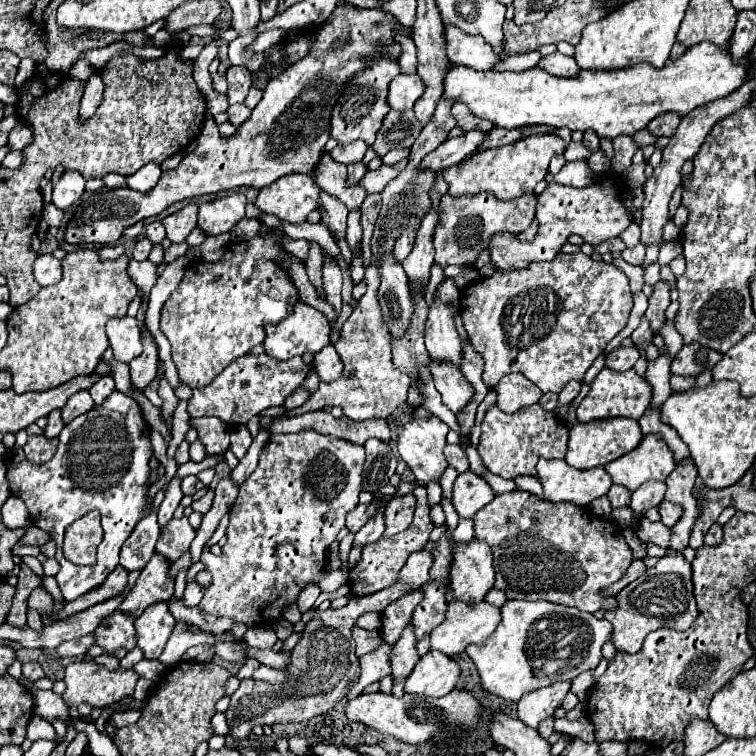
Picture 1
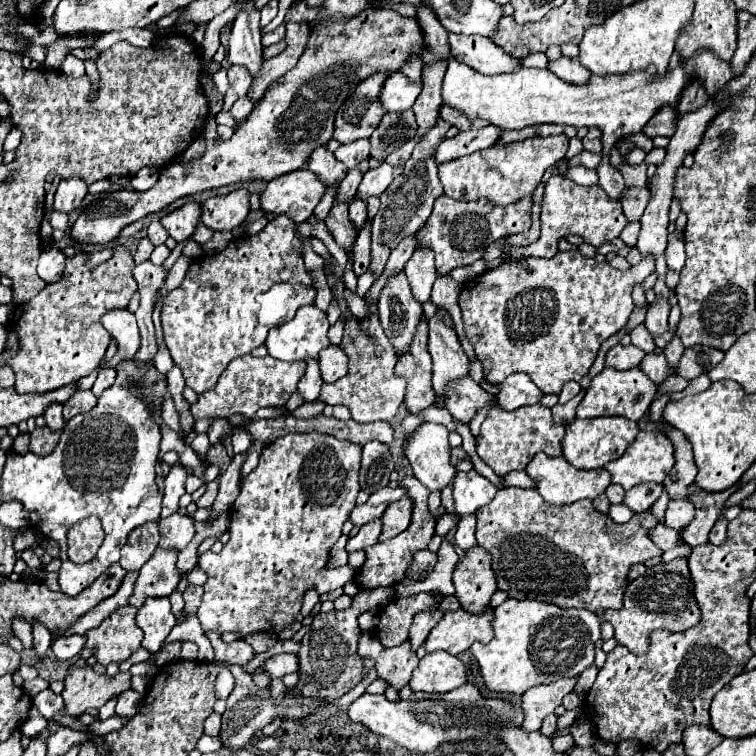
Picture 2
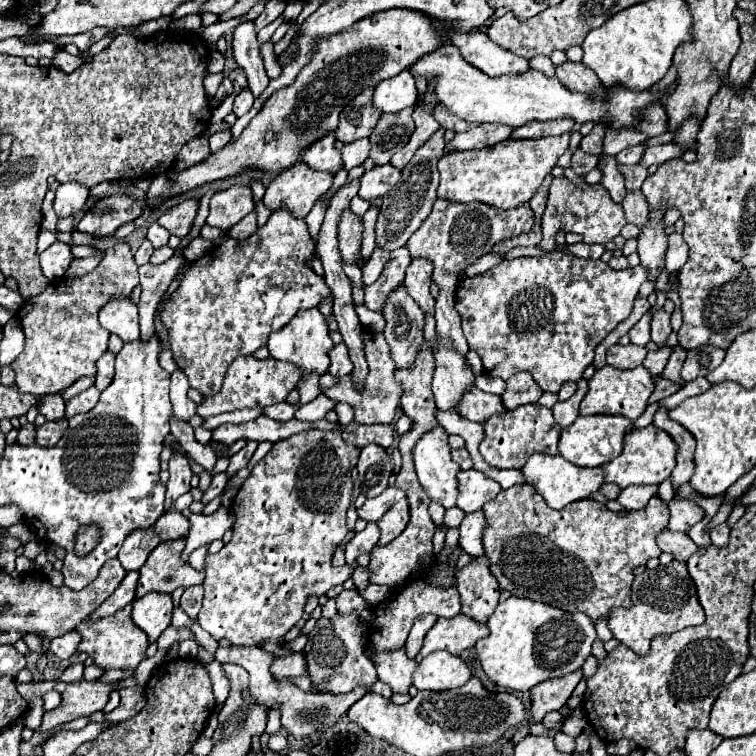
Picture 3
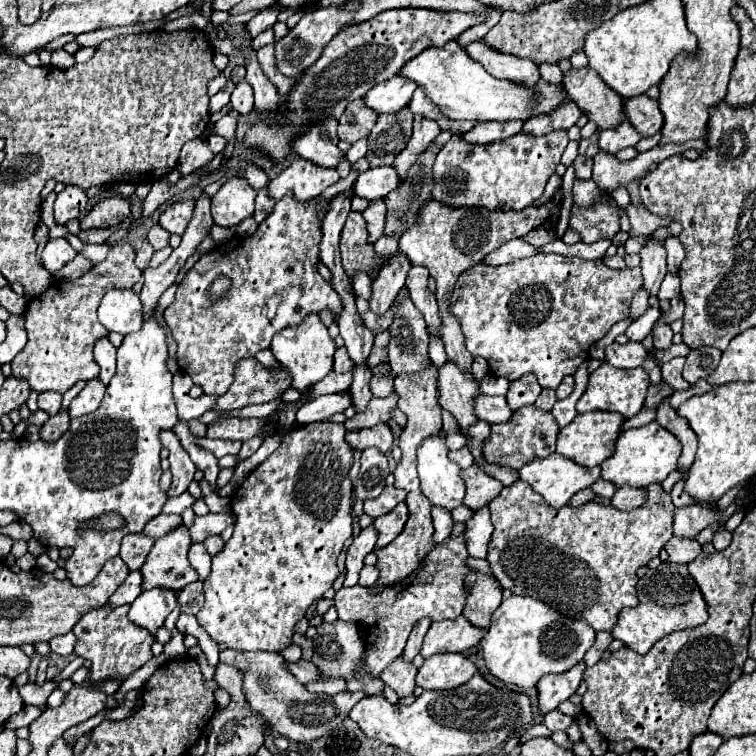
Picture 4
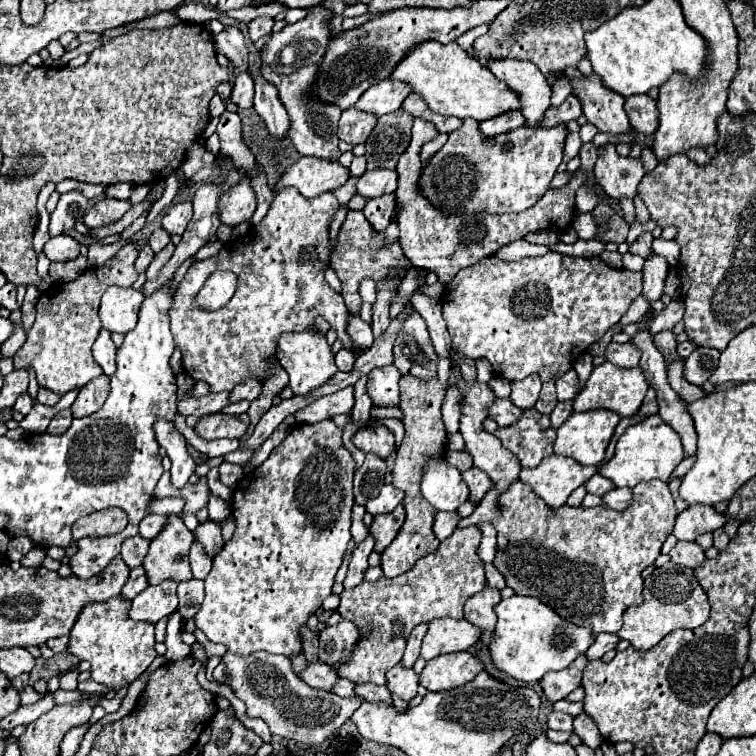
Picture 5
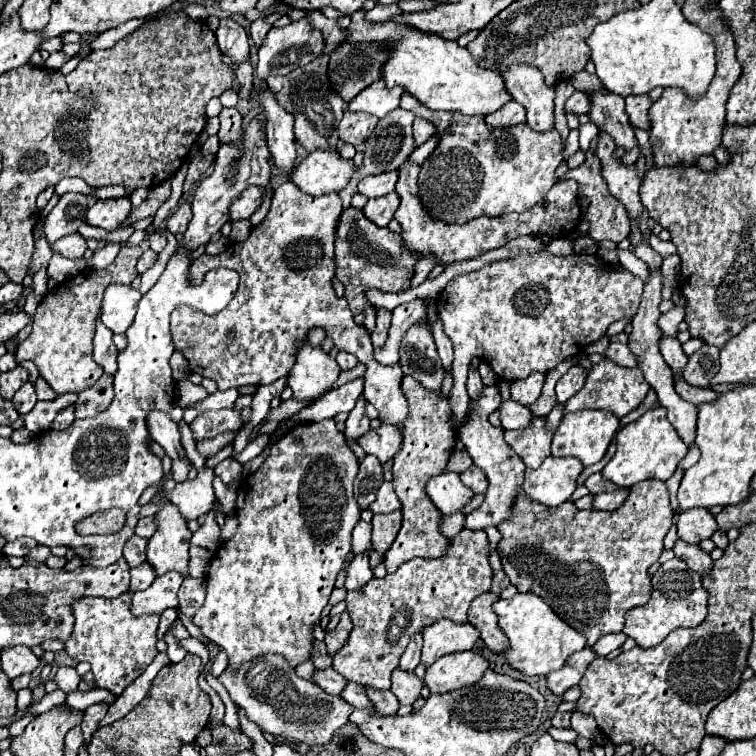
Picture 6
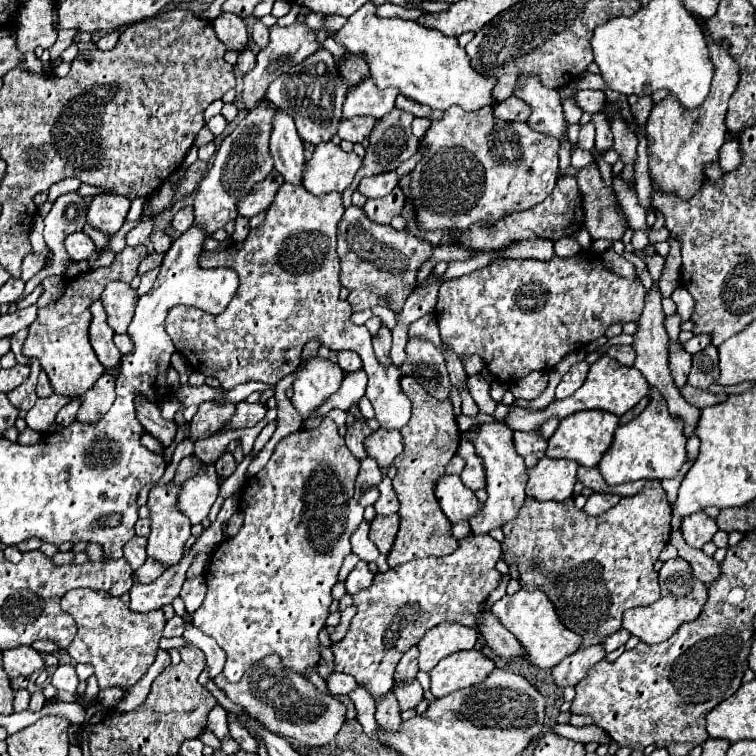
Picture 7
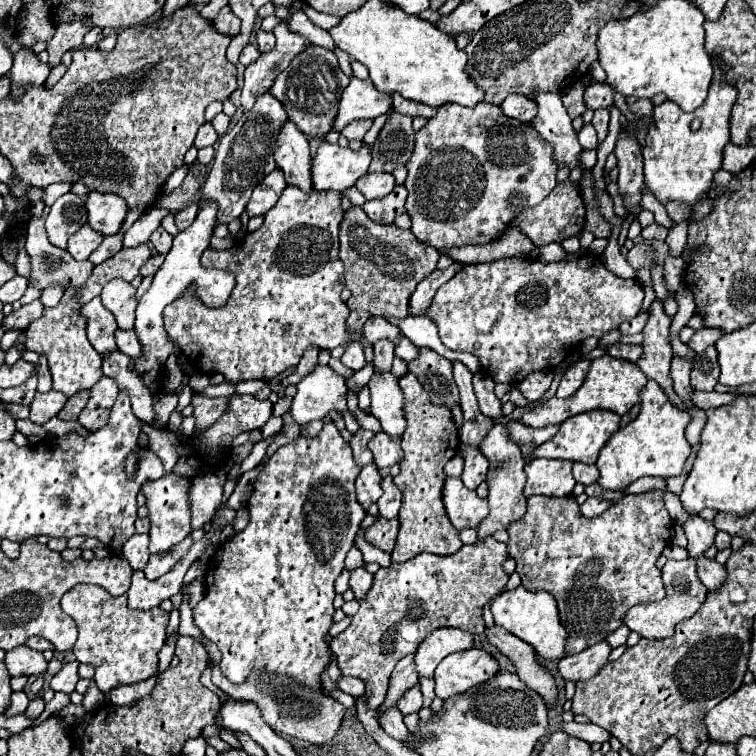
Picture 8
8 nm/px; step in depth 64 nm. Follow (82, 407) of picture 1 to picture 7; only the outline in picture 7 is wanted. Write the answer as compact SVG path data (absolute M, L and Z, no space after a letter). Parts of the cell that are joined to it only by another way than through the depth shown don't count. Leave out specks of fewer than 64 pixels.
M102 374L98 378L98 382L88 392L84 392L80 396L82 404L80 404L80 410L76 414L76 420L96 422L100 416L104 416L104 412L108 412L114 398L116 398L114 376L112 374Z

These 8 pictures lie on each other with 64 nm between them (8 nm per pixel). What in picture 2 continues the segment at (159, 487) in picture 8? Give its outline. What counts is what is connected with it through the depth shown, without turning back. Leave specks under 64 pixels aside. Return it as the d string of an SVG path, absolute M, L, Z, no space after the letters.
M156 548L154 556L142 566L128 604L134 608L140 608L146 602L146 598L170 596L183 578L194 586L203 586L208 580L208 576L200 568L183 573L174 566L174 562L176 562L176 552Z

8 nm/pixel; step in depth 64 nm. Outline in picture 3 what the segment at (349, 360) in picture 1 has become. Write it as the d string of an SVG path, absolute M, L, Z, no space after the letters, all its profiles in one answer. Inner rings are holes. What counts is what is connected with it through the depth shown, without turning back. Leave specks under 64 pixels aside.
M438 128L426 144L418 148L414 158L406 164L402 171L402 184L392 186L388 194L382 196L382 206L376 222L376 246L384 252L392 252L408 242L408 238L420 228L420 224L426 220L426 216L432 210L432 204L436 202L438 194L438 170L436 164L444 150L444 128ZM364 328L362 338L364 338L364 354L366 354L366 362L368 362L368 376L364 380L364 388L358 390L354 386L352 376L348 374L348 376L340 378L334 386L330 386L324 394L334 402L350 404L354 408L356 424L392 424L398 404L400 404L400 396L402 396L402 386L394 380L396 364L390 356L390 348L388 348L382 332L378 332L374 328Z

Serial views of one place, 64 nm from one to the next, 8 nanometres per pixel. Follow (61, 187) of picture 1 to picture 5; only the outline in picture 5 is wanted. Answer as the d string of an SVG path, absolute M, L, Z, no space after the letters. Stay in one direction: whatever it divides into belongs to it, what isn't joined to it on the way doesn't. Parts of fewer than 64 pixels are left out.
M70 190L60 194L58 206L50 216L50 236L58 236L64 230L70 230L76 218L82 218L88 206L88 198L80 190Z

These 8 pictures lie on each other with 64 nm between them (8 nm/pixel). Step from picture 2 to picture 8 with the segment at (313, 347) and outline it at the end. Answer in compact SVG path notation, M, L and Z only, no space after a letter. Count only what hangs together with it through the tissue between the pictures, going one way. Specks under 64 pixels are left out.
M316 366L296 384L298 392L292 398L292 416L304 426L312 420L322 420L328 412L343 413L346 429L355 434L361 427L347 408L347 387L344 378L330 366Z

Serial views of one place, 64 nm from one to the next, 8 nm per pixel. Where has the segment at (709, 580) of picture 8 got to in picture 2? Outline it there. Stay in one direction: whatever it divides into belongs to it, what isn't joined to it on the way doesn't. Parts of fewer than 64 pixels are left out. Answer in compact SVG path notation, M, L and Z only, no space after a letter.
M656 524L650 532L648 532L648 536L650 536L650 540L658 546L658 548L662 548L662 550L670 550L670 548L674 548L674 546L680 546L680 544L684 544L684 542L680 542L680 534L676 532L676 530L672 530L672 528L666 528L664 524Z

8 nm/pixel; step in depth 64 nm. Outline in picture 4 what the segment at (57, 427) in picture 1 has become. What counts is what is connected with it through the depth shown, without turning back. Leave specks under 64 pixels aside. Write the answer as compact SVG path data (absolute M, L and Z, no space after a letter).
M42 392L38 396L38 408L48 412L50 416L60 412L60 402L62 402L62 396L58 392Z

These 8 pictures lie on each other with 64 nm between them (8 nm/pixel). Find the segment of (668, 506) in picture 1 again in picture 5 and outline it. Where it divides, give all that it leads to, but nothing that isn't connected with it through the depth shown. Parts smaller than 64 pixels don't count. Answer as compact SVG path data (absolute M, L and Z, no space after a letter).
M694 504L676 516L674 536L678 540L696 540L704 532L714 532L726 524L726 514L718 514L712 506Z

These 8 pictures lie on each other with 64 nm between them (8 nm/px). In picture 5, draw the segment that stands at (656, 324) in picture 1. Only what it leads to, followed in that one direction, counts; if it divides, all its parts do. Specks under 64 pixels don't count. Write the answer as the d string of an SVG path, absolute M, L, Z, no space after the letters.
M670 330L658 332L658 334L654 336L654 344L656 344L656 348L664 354L666 362L672 362L672 360L680 358L680 356L676 354L676 338L674 338L674 334L672 334Z

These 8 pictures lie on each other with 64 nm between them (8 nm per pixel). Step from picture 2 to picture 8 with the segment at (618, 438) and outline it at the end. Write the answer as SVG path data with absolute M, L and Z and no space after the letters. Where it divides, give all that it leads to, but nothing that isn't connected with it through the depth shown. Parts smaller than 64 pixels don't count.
M590 410L584 414L576 414L560 424L558 434L548 440L544 446L536 450L536 458L560 458L560 460L572 460L572 462L584 462L594 464L598 460L600 450L610 440L610 436L620 428L620 416L608 410Z

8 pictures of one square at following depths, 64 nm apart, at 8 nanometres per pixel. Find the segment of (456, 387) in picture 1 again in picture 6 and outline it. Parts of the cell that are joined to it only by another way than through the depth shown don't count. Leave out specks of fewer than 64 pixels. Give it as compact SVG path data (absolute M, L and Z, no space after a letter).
M502 400L498 412L500 412L502 428L506 428L506 430L524 428L524 426L528 426L528 420L532 420L532 412L526 406L516 404L514 400Z

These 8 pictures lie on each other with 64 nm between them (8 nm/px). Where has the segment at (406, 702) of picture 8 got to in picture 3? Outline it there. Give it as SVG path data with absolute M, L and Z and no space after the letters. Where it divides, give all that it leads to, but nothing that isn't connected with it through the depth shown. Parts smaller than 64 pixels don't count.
M370 644L364 646L368 658L374 658L378 678L386 682L394 692L406 694L412 684L412 672L416 670L416 660L406 656L404 648L390 652L376 652Z

